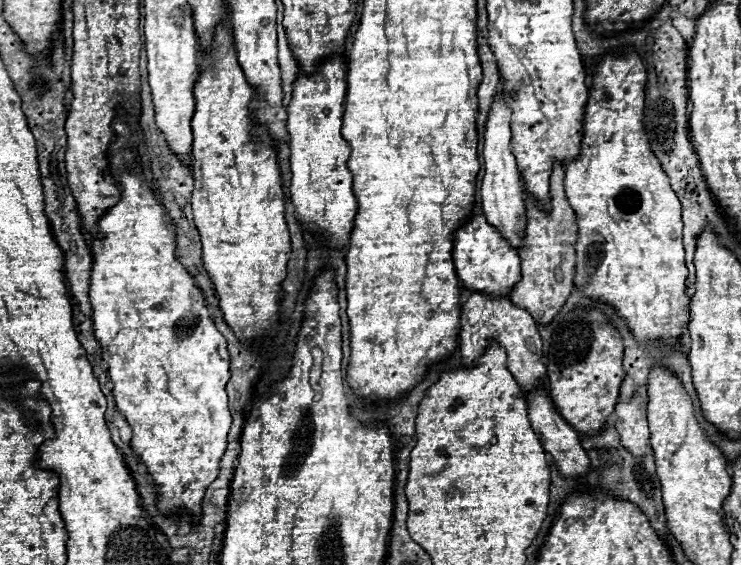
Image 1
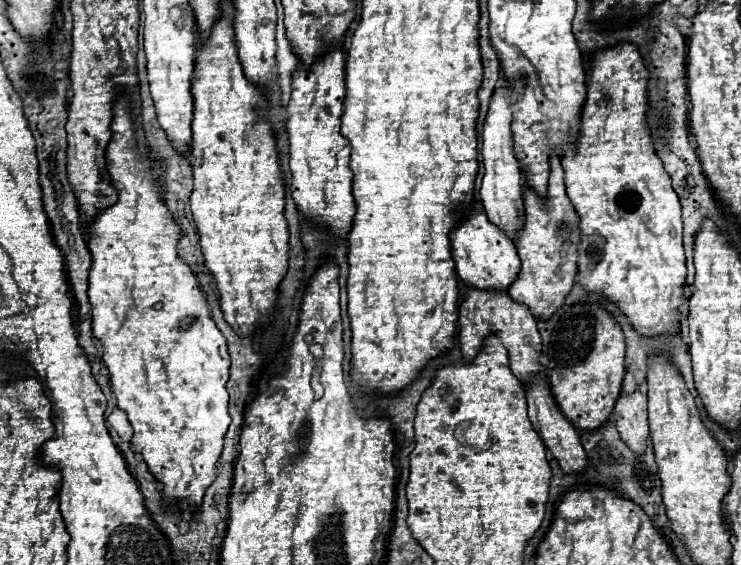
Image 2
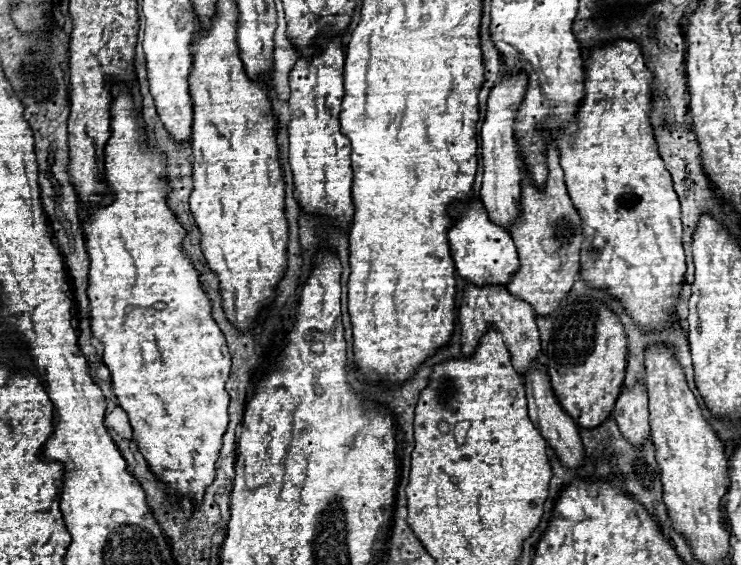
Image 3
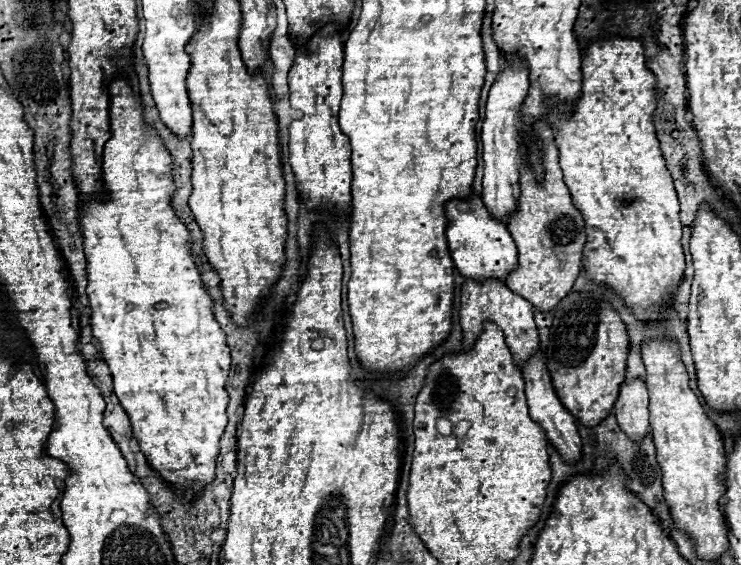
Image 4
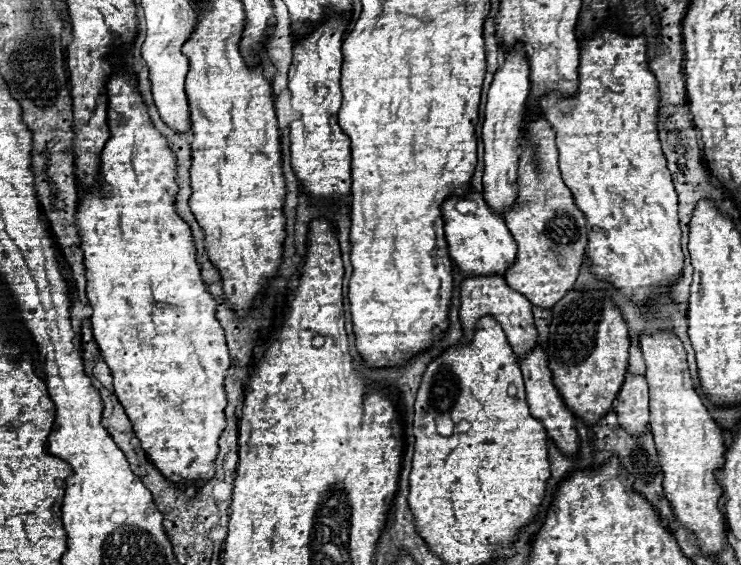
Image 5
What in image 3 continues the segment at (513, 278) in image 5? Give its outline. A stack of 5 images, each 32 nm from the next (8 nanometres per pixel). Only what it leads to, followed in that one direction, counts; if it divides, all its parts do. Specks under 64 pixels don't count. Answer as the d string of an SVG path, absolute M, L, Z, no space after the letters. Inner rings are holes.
M554 146L548 148L548 170L550 174L544 192L536 190L530 184L528 176L522 182L522 216L512 228L512 238L520 256L520 270L506 286L516 298L530 302L538 316L552 314L570 292L578 276L578 258L584 240L582 222L568 198L564 186L564 172L560 168L558 152Z

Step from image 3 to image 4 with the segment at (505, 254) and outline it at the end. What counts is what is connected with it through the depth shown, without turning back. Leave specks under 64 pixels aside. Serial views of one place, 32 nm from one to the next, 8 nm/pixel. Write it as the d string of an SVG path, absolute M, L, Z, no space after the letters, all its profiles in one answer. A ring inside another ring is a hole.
M470 196L470 200L474 204L472 212L460 212L456 208L458 202L454 202L454 200L450 200L446 204L446 218L448 218L446 238L448 238L448 246L450 246L450 256L452 256L458 272L468 280L484 282L486 278L494 278L494 280L506 282L506 274L510 274L510 270L514 270L514 266L518 264L516 244L514 244L508 228L504 224L496 222L488 214L480 196Z

